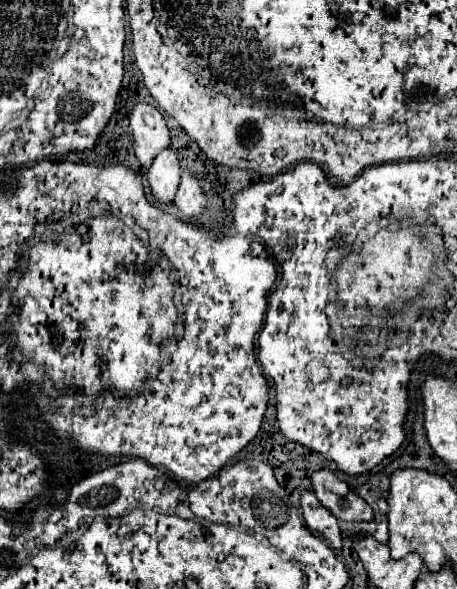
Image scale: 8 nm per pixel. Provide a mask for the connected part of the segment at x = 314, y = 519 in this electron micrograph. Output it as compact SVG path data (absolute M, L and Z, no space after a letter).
M312 491L302 493L300 505L302 505L302 513L304 513L308 529L318 533L320 537L324 537L324 541L328 541L330 547L342 549L342 535L340 535L336 517L330 517L330 513L326 513L326 509L322 509L322 505L318 505L318 499L314 497Z

